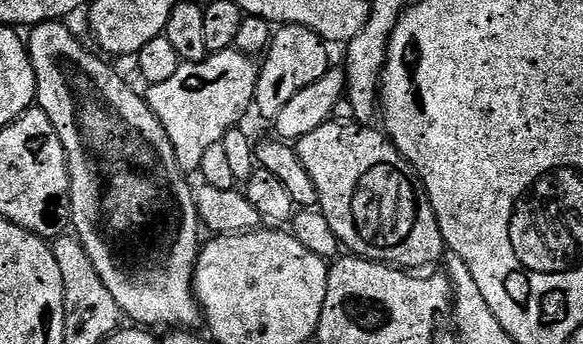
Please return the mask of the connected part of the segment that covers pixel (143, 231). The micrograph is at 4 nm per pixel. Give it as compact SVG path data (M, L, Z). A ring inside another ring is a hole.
M63 20L40 22L38 26L30 31L31 38L29 34L26 43L27 50L31 54L31 63L37 76L35 92L38 109L45 111L49 116L49 120L53 120L53 124L57 128L57 136L61 136L61 144L67 153L67 163L71 173L71 224L74 233L85 248L89 260L93 260L93 268L97 268L101 280L105 280L105 288L109 288L109 292L113 292L113 298L117 300L117 304L123 309L124 315L128 319L132 318L135 321L132 323L142 324L147 328L167 325L167 327L170 327L172 325L172 323L170 324L171 318L175 318L179 314L179 290L190 291L192 289L195 277L195 263L199 260L199 251L201 249L199 230L201 231L201 223L197 212L197 204L195 203L195 190L193 186L187 183L188 175L179 166L175 149L163 127L163 122L149 108L146 97L140 91L138 94L109 63L102 62L102 60L107 60L100 57L94 49L92 49L93 51L86 50L75 39L74 32L66 26L67 24Z

